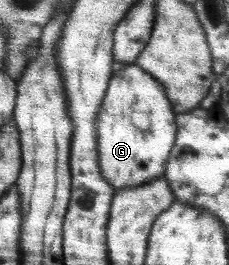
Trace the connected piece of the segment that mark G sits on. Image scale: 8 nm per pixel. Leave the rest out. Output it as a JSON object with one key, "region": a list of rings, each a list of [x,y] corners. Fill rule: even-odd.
{"region":[[[136,64],[128,65],[124,71],[115,74],[111,87],[103,103],[103,113],[100,113],[100,157],[103,174],[115,185],[116,191],[124,188],[138,187],[147,184],[163,175],[168,162],[168,155],[178,136],[178,114],[164,88],[157,78]]]}

